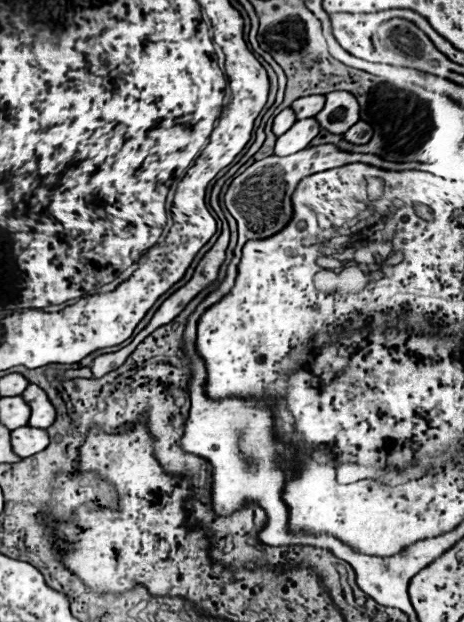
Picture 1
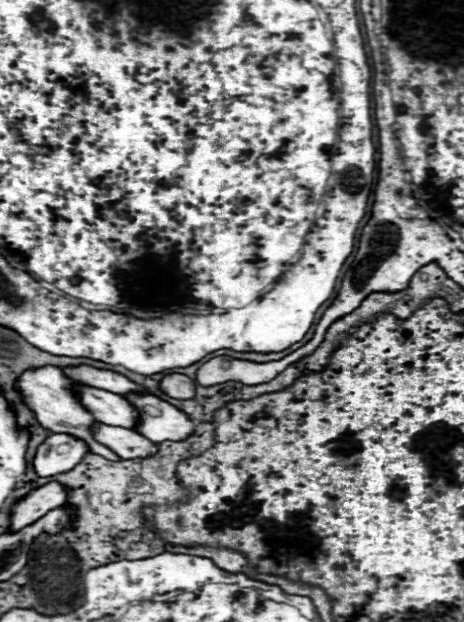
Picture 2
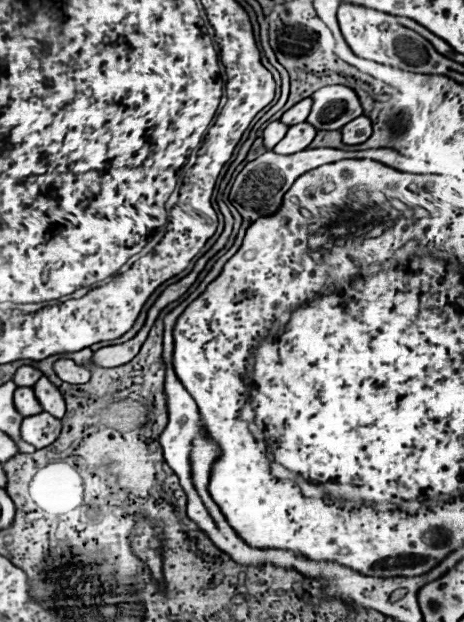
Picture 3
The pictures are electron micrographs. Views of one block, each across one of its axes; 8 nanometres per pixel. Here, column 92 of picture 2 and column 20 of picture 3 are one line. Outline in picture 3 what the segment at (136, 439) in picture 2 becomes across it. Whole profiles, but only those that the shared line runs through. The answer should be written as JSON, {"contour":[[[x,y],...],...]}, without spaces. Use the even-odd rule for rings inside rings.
{"contour":[[[40,412],[36,416],[24,418],[20,426],[20,436],[24,442],[32,444],[36,450],[50,446],[60,434],[62,422],[48,412]]]}

